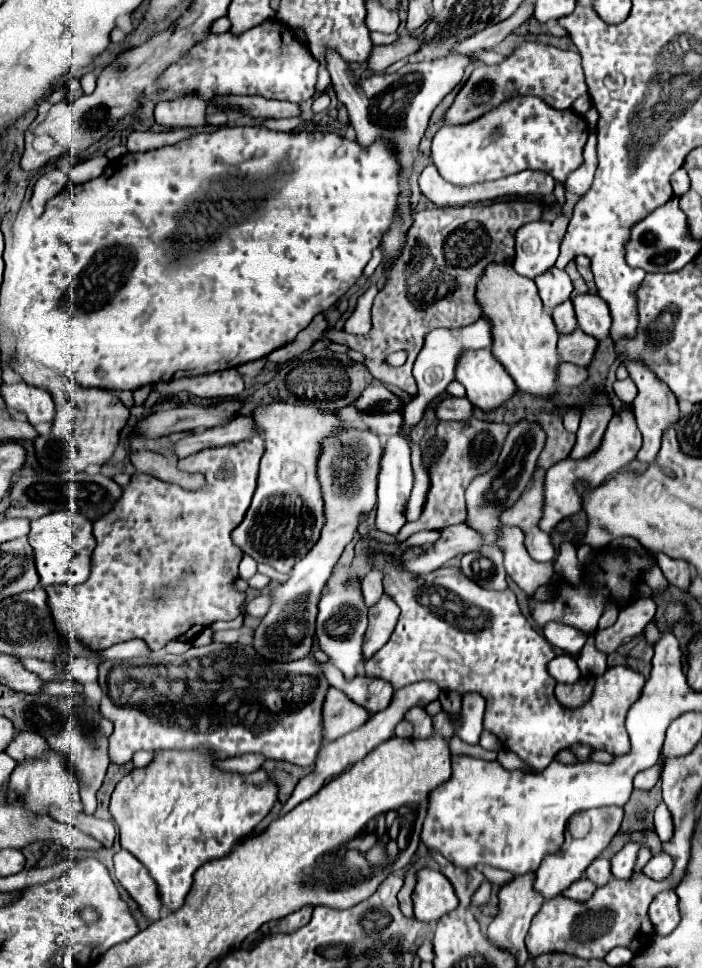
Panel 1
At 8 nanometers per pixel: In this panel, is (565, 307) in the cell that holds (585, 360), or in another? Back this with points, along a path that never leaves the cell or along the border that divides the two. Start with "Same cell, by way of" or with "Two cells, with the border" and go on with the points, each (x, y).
Two cells, with the border (561, 335), (570, 335), (572, 332), (575, 332), (579, 327)

